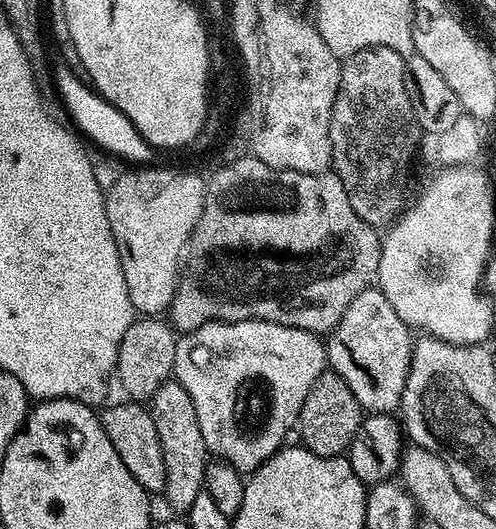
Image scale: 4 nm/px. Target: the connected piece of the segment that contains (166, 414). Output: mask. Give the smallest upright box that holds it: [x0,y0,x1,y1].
[151,380,207,512]

